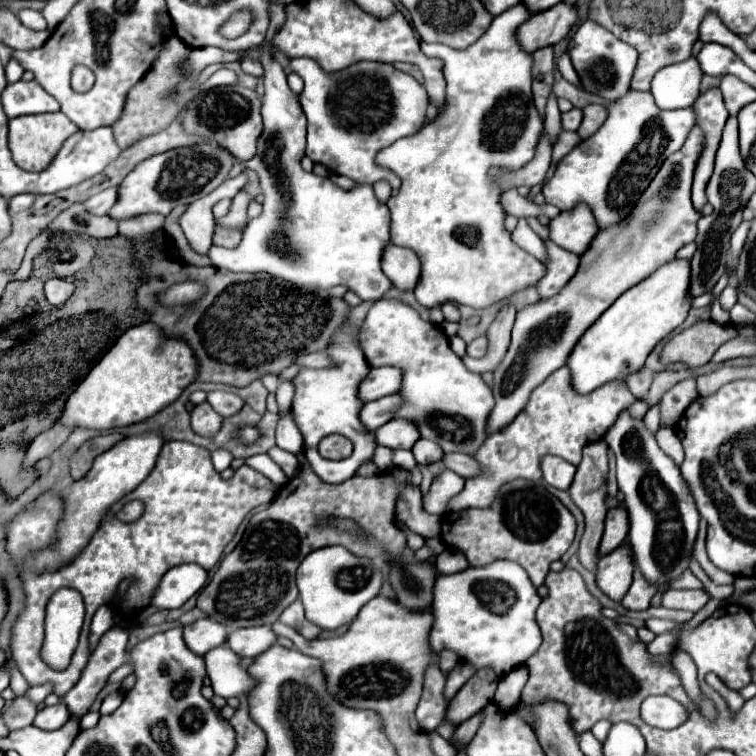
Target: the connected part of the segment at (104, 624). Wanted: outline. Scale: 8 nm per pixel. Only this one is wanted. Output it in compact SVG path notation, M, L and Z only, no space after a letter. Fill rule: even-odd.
M102 605L93 616L90 634L89 634L89 648L93 651L99 643L101 636L109 630L114 621L114 609L110 605Z

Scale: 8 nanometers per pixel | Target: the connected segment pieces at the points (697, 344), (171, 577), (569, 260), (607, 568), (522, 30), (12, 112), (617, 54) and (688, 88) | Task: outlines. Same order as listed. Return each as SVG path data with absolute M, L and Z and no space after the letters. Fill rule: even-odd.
M711 319L707 321L697 321L689 329L681 331L673 339L667 341L661 359L667 363L671 361L681 361L687 363L689 367L699 367L711 361L715 351L733 339L737 335L737 329L733 325L717 325Z
M179 565L165 573L151 605L161 609L177 609L189 601L207 583L207 571L201 565Z
M545 241L545 247L549 253L549 263L545 277L537 283L537 291L543 299L549 299L557 295L565 287L565 283L569 283L569 279L577 273L579 257L569 251L563 251L553 241Z
M625 543L599 559L597 585L613 601L621 601L631 585L633 569L633 551L631 545Z
M557 3L551 9L535 13L527 23L517 29L517 41L525 51L533 53L541 47L549 47L565 39L571 27L577 23L577 7L569 3Z
M17 81L3 91L3 109L9 119L31 113L59 111L59 103L37 81Z
M587 19L585 23L579 25L575 35L569 39L567 51L569 51L575 71L579 75L581 87L587 93L597 95L603 101L611 103L629 91L631 77L633 77L633 71L637 65L637 51L633 47L629 47L627 43L619 41L617 37L613 37L611 31L607 31L605 27Z
M691 57L685 63L675 63L661 69L651 83L651 93L659 109L691 107L699 97L703 73L697 67L697 59Z

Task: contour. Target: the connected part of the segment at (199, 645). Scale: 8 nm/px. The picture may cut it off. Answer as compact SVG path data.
M209 617L183 627L185 643L197 655L205 655L213 647L223 647L227 643L227 635L227 627Z

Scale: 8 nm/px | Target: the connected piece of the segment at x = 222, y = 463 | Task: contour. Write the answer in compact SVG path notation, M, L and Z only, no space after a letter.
M217 449L217 451L211 453L211 457L213 457L213 465L215 465L215 469L219 473L225 471L231 465L231 461L233 461L233 455L227 449Z

